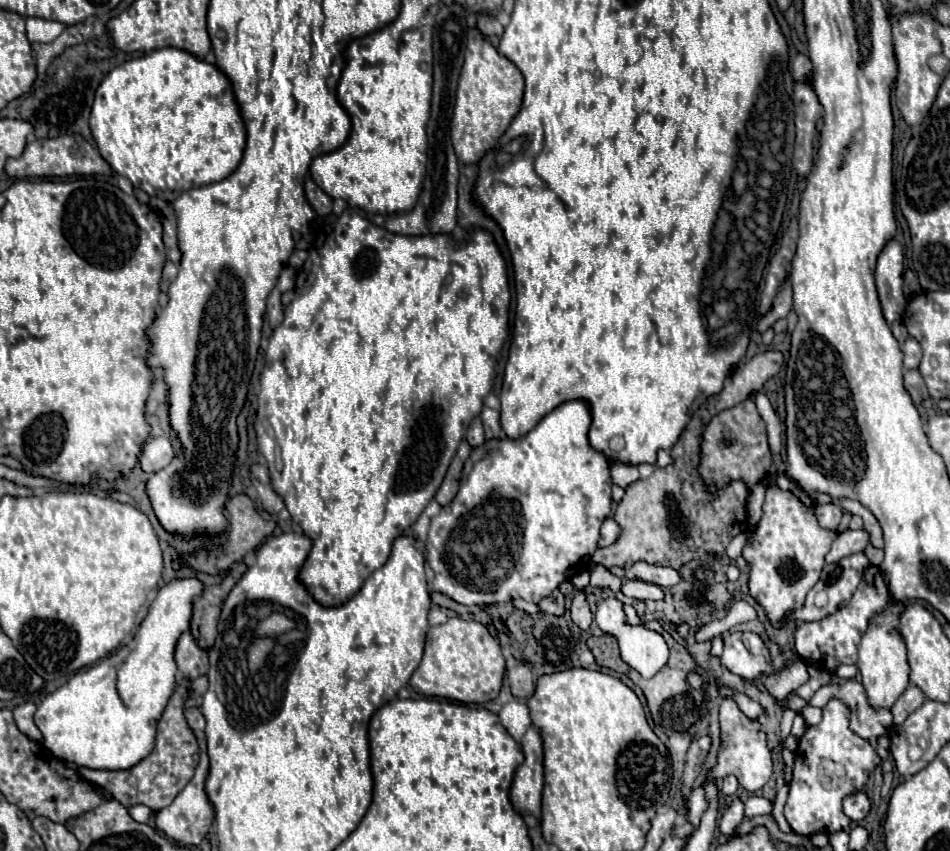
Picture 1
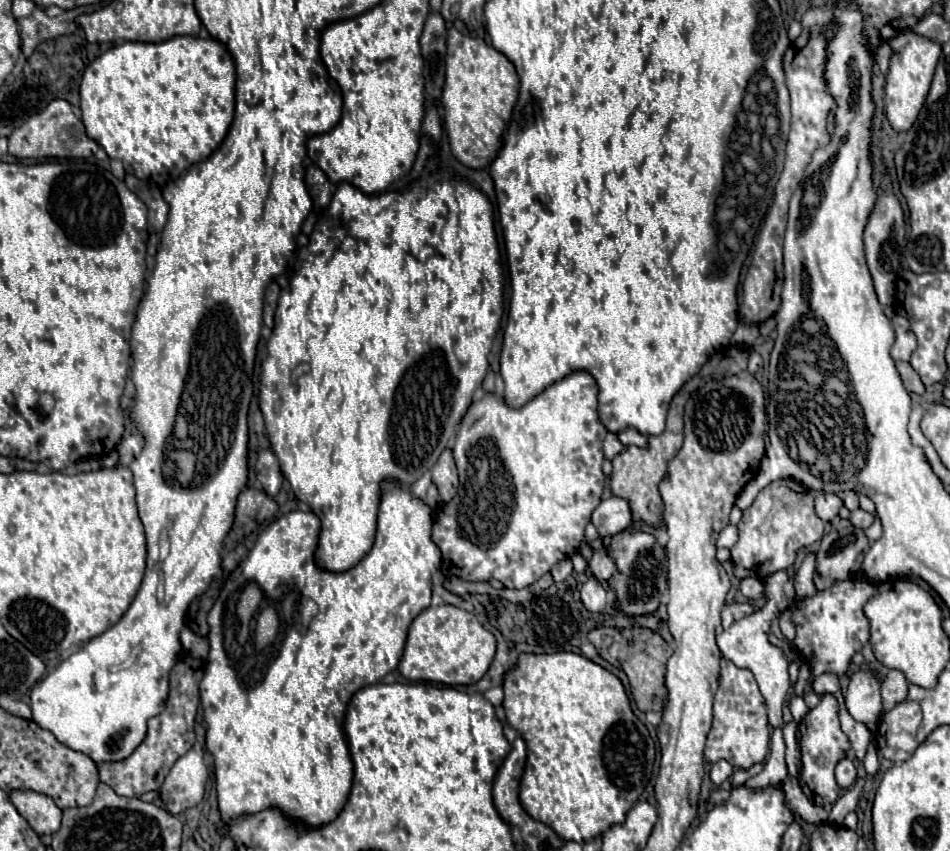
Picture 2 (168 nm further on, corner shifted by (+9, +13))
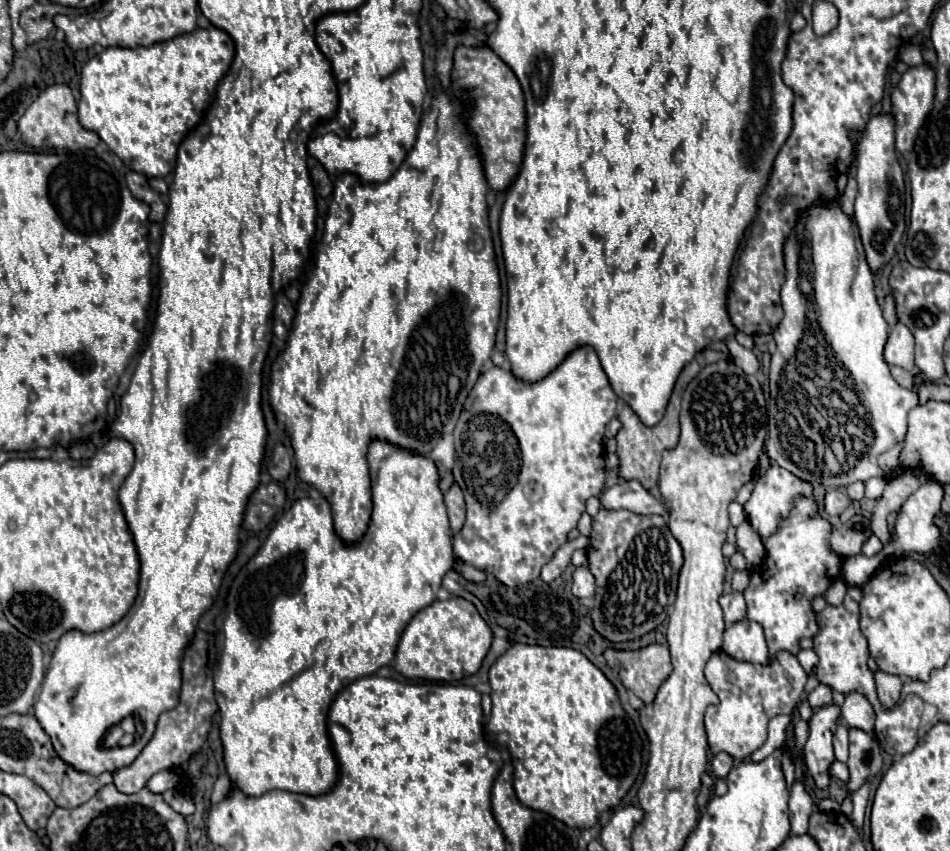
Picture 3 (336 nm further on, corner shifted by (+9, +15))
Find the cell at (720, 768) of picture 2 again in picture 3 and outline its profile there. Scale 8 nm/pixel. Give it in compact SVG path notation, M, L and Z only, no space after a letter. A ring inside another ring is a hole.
M719 752L719 754L713 756L713 760L711 760L711 768L713 768L713 774L715 774L717 778L727 778L727 774L729 774L731 768L733 768L733 758L731 758L729 754L725 754L725 752Z

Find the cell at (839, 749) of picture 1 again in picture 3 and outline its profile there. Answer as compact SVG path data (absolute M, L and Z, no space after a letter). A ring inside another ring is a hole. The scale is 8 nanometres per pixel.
M827 704L823 708L813 710L813 716L809 720L809 740L805 744L805 764L811 770L815 786L819 790L827 790L831 784L829 768L835 762L831 740L833 740L839 720L841 720L841 708L837 704Z

